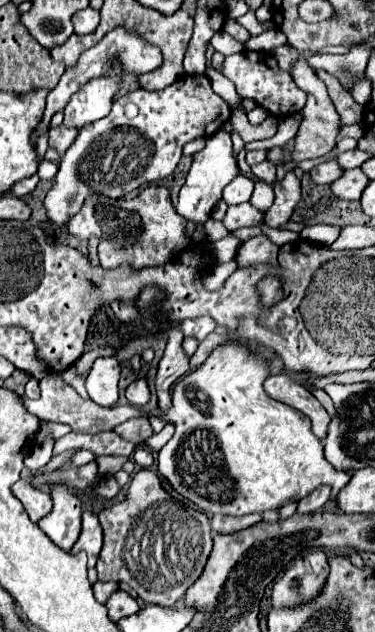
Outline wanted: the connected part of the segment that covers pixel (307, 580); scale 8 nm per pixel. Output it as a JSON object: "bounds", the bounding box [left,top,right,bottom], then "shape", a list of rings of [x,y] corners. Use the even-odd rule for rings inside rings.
{"bounds":[272,550,328,606],"shape":[[[314,550],[298,560],[276,582],[272,592],[272,606],[298,606],[314,598],[328,578],[328,560],[324,550]]]}

